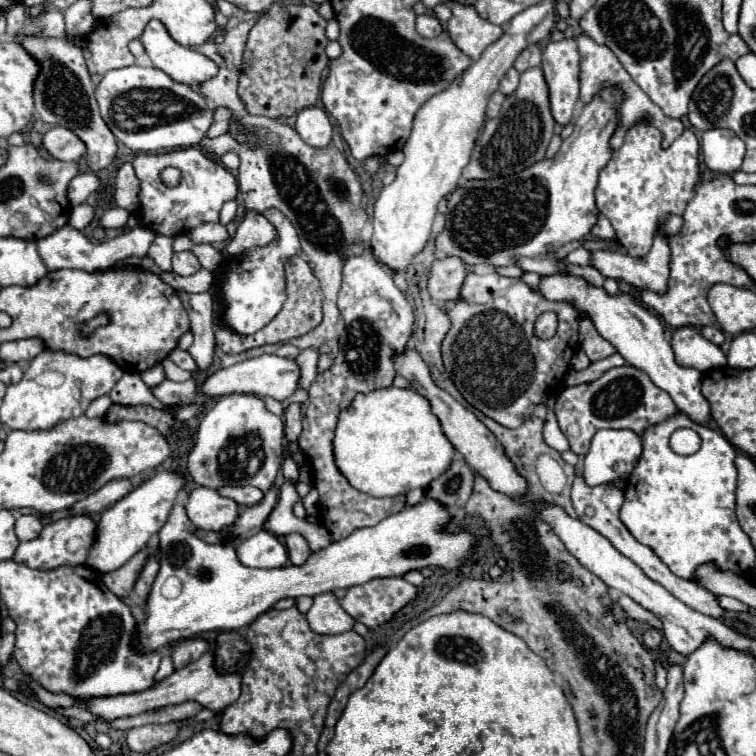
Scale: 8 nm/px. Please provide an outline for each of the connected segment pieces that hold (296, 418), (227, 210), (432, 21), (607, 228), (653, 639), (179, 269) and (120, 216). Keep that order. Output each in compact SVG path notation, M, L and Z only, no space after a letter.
M291 403L285 409L285 435L287 435L287 441L297 441L299 433L301 433L301 405Z
M237 201L225 203L223 209L221 209L221 215L219 215L219 223L221 223L221 225L227 225L227 223L235 217L235 213L237 213Z
M419 15L417 17L417 33L421 37L431 39L431 37L437 37L441 31L443 31L443 27L437 17L433 17L433 15Z
M599 215L599 221L597 221L597 225L593 227L591 235L593 235L593 237L599 237L599 239L615 239L615 231L613 231L609 219L605 219L603 215Z
M649 629L643 633L643 645L647 649L657 649L661 645L661 641L663 641L663 633L657 629Z
M189 251L173 253L173 273L181 275L181 277L189 277L189 275L197 273L199 269L201 269L201 265L193 253L189 253Z
M111 207L99 217L99 225L105 227L105 229L117 229L117 227L123 227L127 223L127 219L129 219L129 211L127 209Z

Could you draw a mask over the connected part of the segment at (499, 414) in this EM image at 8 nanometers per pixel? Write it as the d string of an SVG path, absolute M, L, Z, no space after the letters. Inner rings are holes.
M471 271L465 277L459 297L447 301L443 311L451 321L441 343L445 373L469 405L509 429L517 429L527 421L535 405L543 403L557 383L563 383L571 357L579 349L579 311L569 307L569 303L549 303L541 299L541 295L529 289L521 279L497 273L477 275ZM545 311L557 315L557 333L549 339L539 339L533 329Z

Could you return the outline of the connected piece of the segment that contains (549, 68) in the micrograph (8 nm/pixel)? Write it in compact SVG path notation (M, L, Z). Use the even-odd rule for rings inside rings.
M575 39L549 43L543 51L543 75L549 87L553 119L565 127L579 99L579 53Z

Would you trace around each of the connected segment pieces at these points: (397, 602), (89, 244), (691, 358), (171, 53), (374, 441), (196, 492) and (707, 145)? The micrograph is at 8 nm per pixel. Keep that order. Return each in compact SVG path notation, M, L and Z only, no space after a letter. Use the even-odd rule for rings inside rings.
M403 577L371 579L369 583L349 587L341 599L341 607L359 623L377 627L393 617L403 605L415 597L415 585Z
M65 225L65 227L57 229L53 235L39 239L37 249L39 249L39 255L41 255L41 259L45 261L47 267L75 267L75 269L81 269L81 271L87 271L87 273L95 273L95 271L111 269L119 259L125 259L131 253L141 253L141 257L145 257L153 237L155 237L155 233L149 231L147 227L135 227L133 231L123 233L115 239L89 241L81 231Z
M679 327L671 339L675 359L683 367L693 367L701 373L725 367L725 353L711 341L707 341L697 327Z
M151 19L141 35L141 43L145 47L145 53L149 55L151 63L165 71L171 79L191 85L201 83L217 73L217 65L207 59L205 55L179 45L165 25L157 19Z
M385 387L369 393L357 393L347 409L339 413L335 437L333 437L333 455L335 465L343 477L361 493L371 497L395 497L405 495L409 489L427 487L431 479L441 475L451 463L453 445L441 431L439 419L431 413L429 401L417 395L413 389Z
M207 487L193 489L185 509L193 525L205 531L219 531L227 525L233 525L239 517L239 505L233 499L223 497Z
M713 129L701 135L701 153L704 164L713 173L735 173L745 157L745 143L733 131Z

